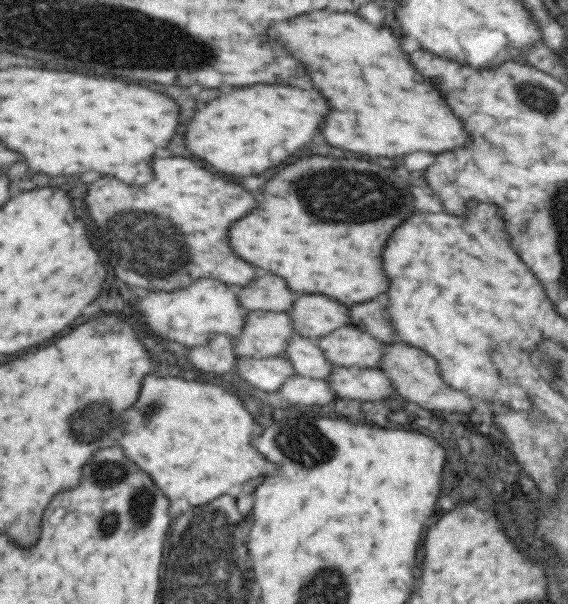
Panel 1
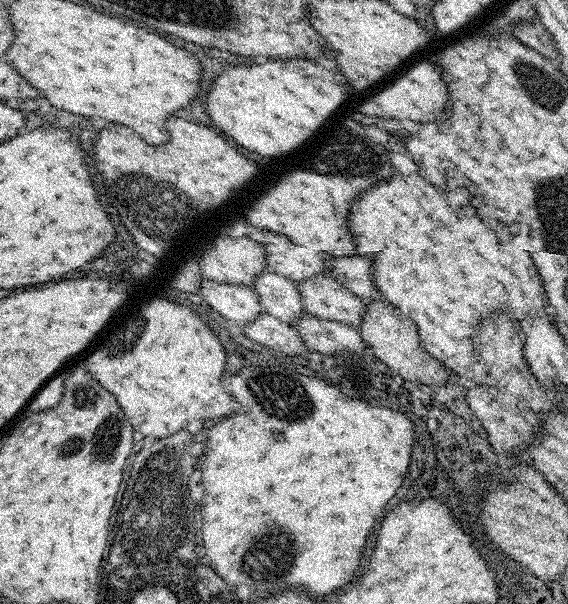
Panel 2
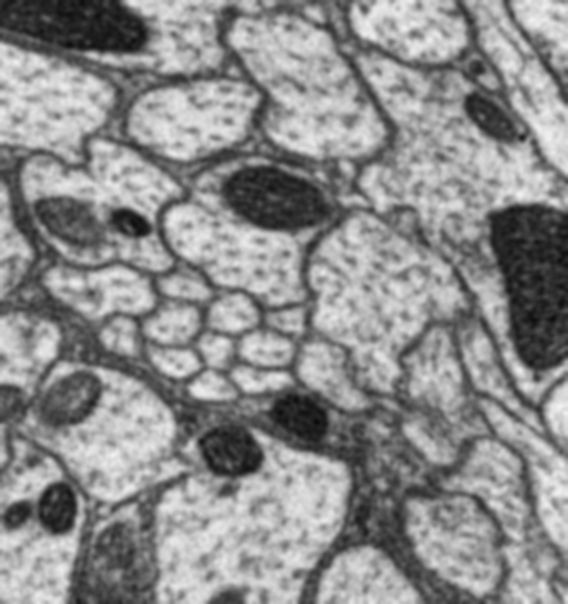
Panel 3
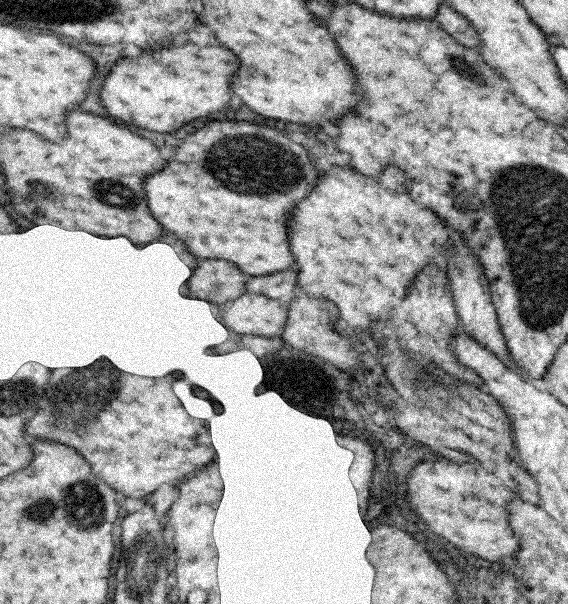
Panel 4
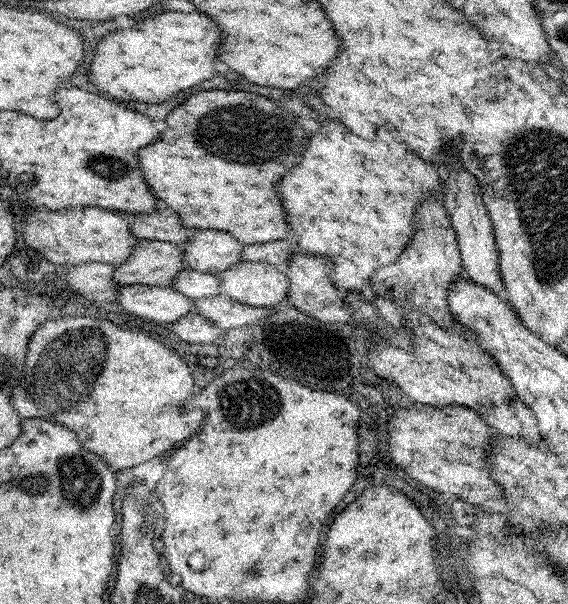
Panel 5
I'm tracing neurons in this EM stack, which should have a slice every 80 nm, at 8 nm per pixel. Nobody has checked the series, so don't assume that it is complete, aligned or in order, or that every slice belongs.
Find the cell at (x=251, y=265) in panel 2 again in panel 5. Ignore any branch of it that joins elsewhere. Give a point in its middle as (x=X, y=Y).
(x=155, y=264)

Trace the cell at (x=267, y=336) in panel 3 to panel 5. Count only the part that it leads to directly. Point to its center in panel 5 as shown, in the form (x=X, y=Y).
(x=263, y=285)

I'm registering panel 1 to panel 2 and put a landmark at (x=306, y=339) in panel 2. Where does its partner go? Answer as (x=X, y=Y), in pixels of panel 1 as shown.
(x=320, y=386)

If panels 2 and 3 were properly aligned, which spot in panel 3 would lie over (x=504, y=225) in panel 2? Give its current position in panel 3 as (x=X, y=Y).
(x=464, y=259)

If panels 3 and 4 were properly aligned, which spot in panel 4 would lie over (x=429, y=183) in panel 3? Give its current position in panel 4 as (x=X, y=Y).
(x=422, y=145)

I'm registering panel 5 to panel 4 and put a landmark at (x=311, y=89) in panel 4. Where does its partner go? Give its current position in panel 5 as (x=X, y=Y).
(x=312, y=57)

